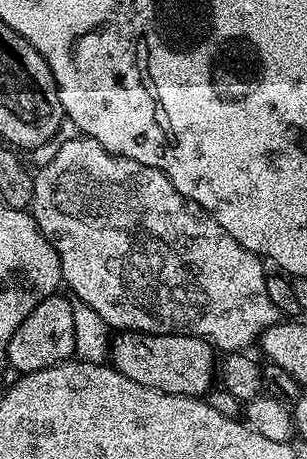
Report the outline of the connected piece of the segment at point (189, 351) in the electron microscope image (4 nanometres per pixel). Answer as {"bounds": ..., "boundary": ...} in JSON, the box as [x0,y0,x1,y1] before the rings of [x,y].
{"bounds":[109,333,217,398],"boundary":[[[116,333],[109,342],[109,362],[116,372],[139,386],[186,398],[206,395],[217,378],[216,351],[210,342],[192,334]]]}

